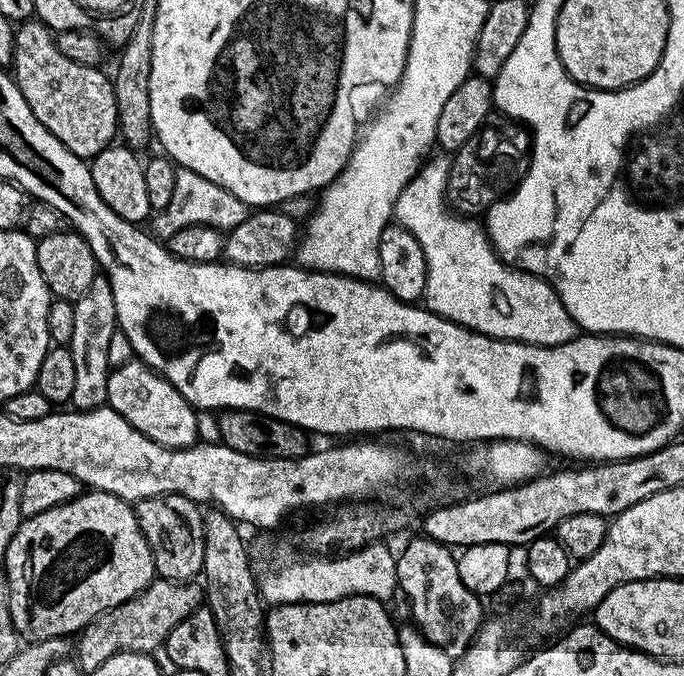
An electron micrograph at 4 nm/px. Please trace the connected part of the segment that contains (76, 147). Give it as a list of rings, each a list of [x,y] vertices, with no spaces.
[[[35,18],[16,28],[11,75],[22,90],[22,98],[34,110],[34,118],[81,160],[91,161],[102,150],[113,147],[118,136],[116,85],[99,67],[70,62],[58,50],[52,29]]]

